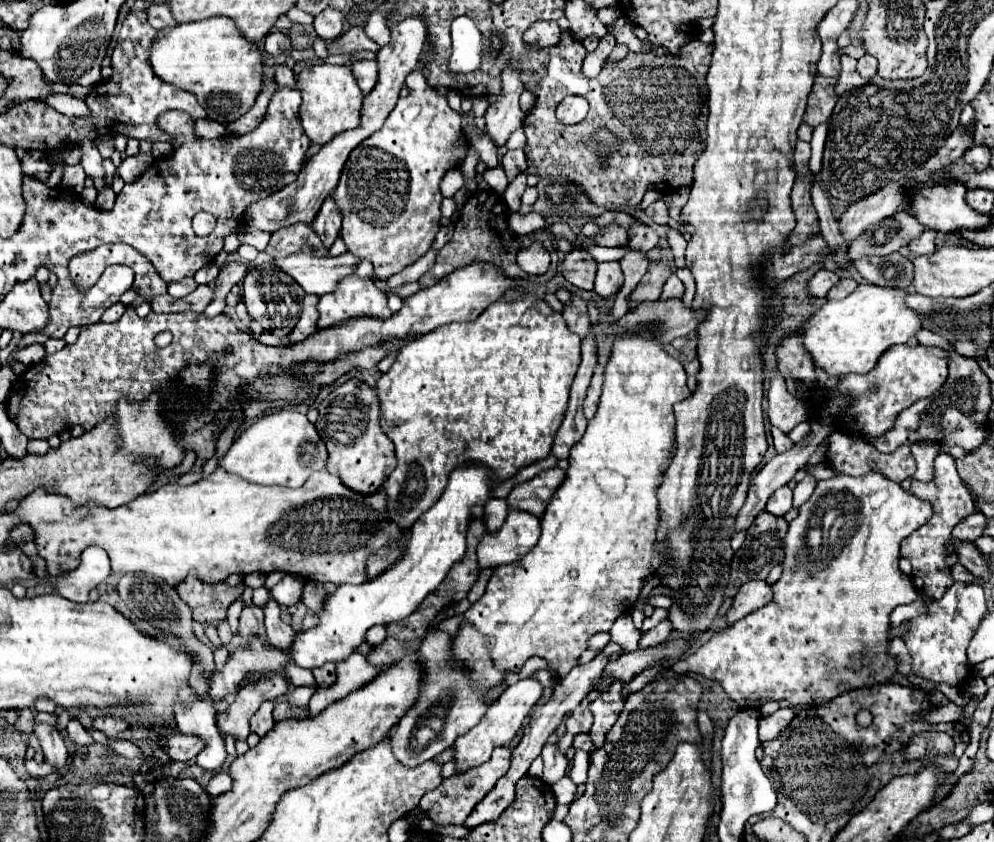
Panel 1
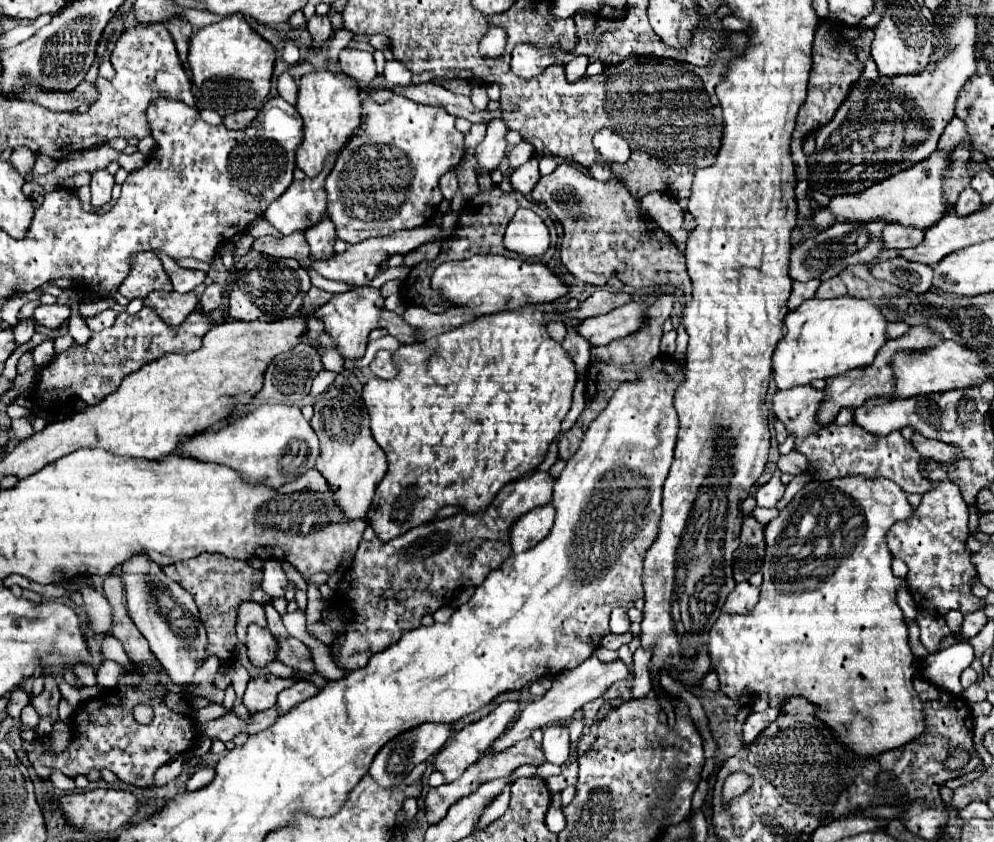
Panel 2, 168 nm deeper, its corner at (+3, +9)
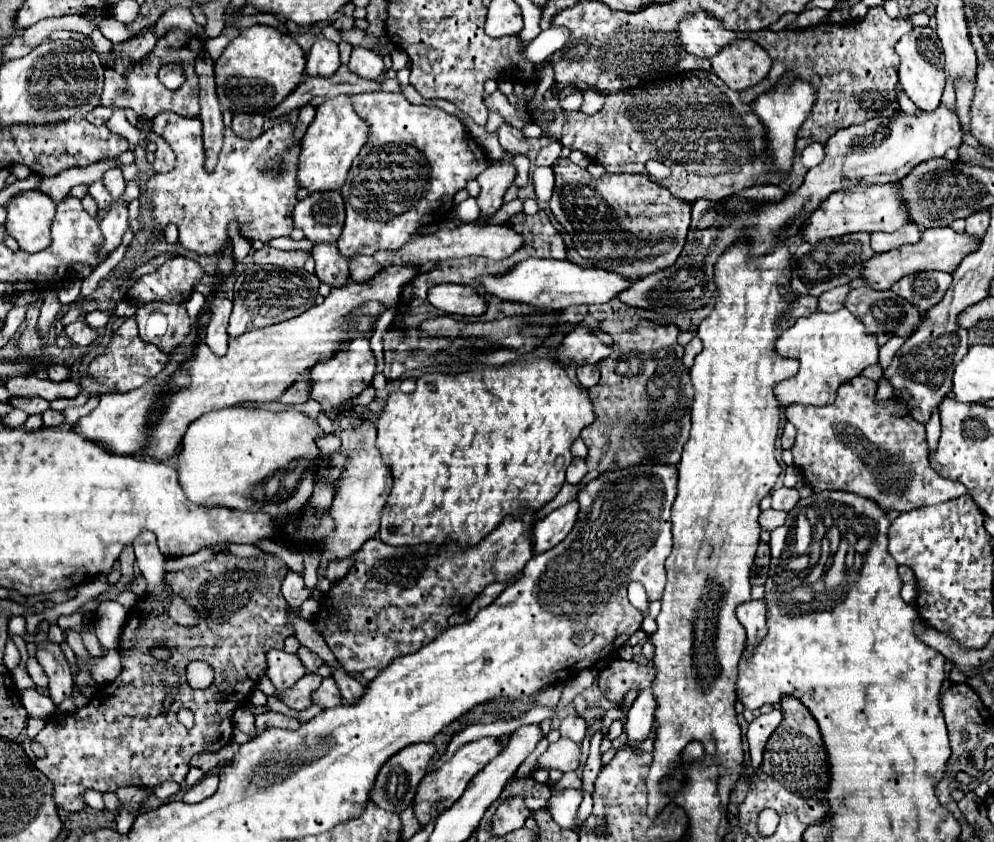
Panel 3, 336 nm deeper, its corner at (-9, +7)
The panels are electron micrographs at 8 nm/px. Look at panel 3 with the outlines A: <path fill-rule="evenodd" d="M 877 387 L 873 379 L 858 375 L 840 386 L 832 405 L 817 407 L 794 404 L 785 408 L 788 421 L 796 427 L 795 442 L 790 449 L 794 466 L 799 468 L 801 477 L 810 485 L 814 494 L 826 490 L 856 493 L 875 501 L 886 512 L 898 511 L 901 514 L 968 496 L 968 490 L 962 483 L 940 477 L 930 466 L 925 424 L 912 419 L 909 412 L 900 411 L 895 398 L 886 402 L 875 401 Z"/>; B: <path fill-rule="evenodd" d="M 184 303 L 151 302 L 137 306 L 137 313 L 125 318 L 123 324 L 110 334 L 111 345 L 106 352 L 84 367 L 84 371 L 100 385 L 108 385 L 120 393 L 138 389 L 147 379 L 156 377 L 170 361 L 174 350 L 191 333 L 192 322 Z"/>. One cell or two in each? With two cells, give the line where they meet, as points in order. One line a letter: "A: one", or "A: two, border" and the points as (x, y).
A: one
B: two, border (134, 316), (139, 336), (170, 355)

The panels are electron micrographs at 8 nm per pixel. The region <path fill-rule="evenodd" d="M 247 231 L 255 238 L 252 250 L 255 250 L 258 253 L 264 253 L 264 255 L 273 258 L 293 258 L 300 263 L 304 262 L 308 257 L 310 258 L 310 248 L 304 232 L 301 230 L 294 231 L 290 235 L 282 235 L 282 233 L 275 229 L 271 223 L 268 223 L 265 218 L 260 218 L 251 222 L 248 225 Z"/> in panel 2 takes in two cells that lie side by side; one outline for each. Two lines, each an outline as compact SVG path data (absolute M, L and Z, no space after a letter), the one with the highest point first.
M260 218L251 222L248 225L247 231L253 238L258 238L261 236L274 236L279 238L282 236L282 233L275 229L271 223L268 223L265 218Z
M301 230L279 238L274 236L255 238L252 247L252 250L273 258L293 258L300 263L310 258L310 248Z

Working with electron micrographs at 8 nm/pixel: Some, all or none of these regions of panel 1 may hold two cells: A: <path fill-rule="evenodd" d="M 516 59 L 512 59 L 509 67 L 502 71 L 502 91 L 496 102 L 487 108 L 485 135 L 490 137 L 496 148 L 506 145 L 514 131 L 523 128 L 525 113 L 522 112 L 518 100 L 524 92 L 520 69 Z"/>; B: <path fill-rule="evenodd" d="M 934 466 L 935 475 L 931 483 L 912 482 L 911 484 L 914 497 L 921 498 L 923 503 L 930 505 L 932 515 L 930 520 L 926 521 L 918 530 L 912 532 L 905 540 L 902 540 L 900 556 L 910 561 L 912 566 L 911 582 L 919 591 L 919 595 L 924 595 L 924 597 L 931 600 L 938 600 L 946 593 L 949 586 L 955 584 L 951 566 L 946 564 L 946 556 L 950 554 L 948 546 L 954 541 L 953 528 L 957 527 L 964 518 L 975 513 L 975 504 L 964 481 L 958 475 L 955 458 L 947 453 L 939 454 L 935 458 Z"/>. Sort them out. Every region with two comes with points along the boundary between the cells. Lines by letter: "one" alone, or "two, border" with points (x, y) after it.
A: one
B: one

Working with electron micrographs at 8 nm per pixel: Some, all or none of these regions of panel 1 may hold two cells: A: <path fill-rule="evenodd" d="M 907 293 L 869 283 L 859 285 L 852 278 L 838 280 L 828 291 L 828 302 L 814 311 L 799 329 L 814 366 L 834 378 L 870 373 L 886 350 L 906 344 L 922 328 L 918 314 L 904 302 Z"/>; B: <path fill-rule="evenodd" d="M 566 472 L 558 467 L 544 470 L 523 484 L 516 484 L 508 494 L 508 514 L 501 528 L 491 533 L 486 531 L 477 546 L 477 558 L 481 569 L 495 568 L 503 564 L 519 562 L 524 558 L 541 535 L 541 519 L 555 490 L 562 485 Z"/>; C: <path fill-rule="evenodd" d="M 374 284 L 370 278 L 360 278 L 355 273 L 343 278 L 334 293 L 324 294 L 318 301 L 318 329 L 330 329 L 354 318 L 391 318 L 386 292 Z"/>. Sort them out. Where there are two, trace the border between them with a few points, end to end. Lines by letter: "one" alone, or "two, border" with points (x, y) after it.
A: two, border (858, 284), (844, 297), (828, 300)
B: two, border (508, 511), (512, 509), (522, 510), (541, 518)
C: one

